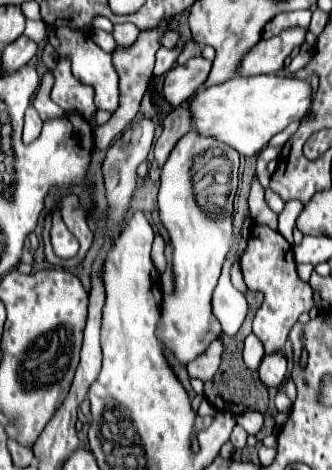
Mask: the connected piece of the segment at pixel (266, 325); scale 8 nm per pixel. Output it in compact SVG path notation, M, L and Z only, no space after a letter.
M254 225L252 229L254 235L250 237L248 249L242 255L242 274L248 289L264 293L262 307L253 319L252 332L264 343L266 353L272 353L272 343L286 343L288 333L298 321L298 317L314 309L314 295L310 285L306 285L296 273L292 249L286 239L270 227Z

